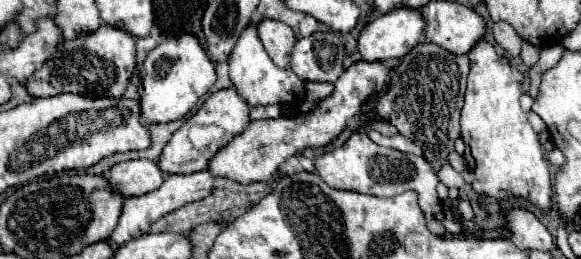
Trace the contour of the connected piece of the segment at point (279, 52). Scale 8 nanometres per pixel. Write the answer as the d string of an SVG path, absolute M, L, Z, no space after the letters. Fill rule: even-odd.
M260 20L258 24L258 36L264 44L264 50L272 58L272 62L278 68L288 68L290 64L290 54L296 44L296 36L290 26L278 22L278 20Z

